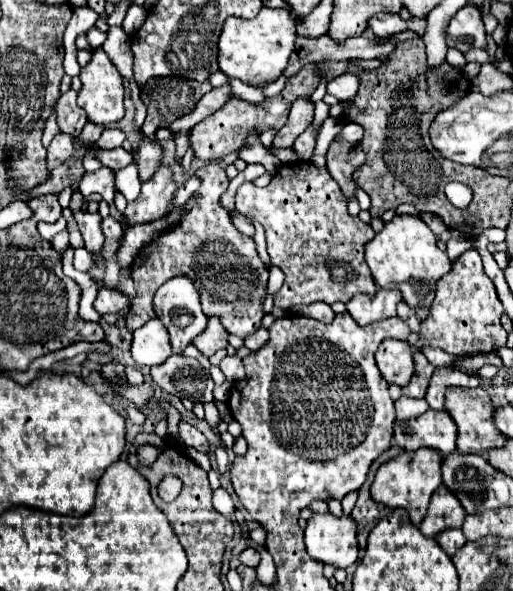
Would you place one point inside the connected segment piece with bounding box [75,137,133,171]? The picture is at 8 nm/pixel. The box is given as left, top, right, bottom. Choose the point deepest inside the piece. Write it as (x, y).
(115, 158)

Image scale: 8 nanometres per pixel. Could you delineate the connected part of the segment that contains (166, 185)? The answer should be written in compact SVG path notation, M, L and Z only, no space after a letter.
M167 165L159 167L153 179L143 183L139 197L133 203L127 203L125 217L129 225L149 223L167 215L167 209L171 207L175 191L177 191L177 183L173 179L171 167Z

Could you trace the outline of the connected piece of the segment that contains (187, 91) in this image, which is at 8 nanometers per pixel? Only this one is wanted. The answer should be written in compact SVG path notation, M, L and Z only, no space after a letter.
M183 77L149 79L139 95L147 107L147 117L141 131L147 137L153 137L159 127L167 127L175 119L187 115L207 91L211 91L209 81L199 83Z

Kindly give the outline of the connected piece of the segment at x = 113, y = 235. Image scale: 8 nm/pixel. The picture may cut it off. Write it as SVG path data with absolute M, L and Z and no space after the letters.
M109 215L107 219L103 219L103 235L105 235L105 239L119 241L123 237L123 225Z

